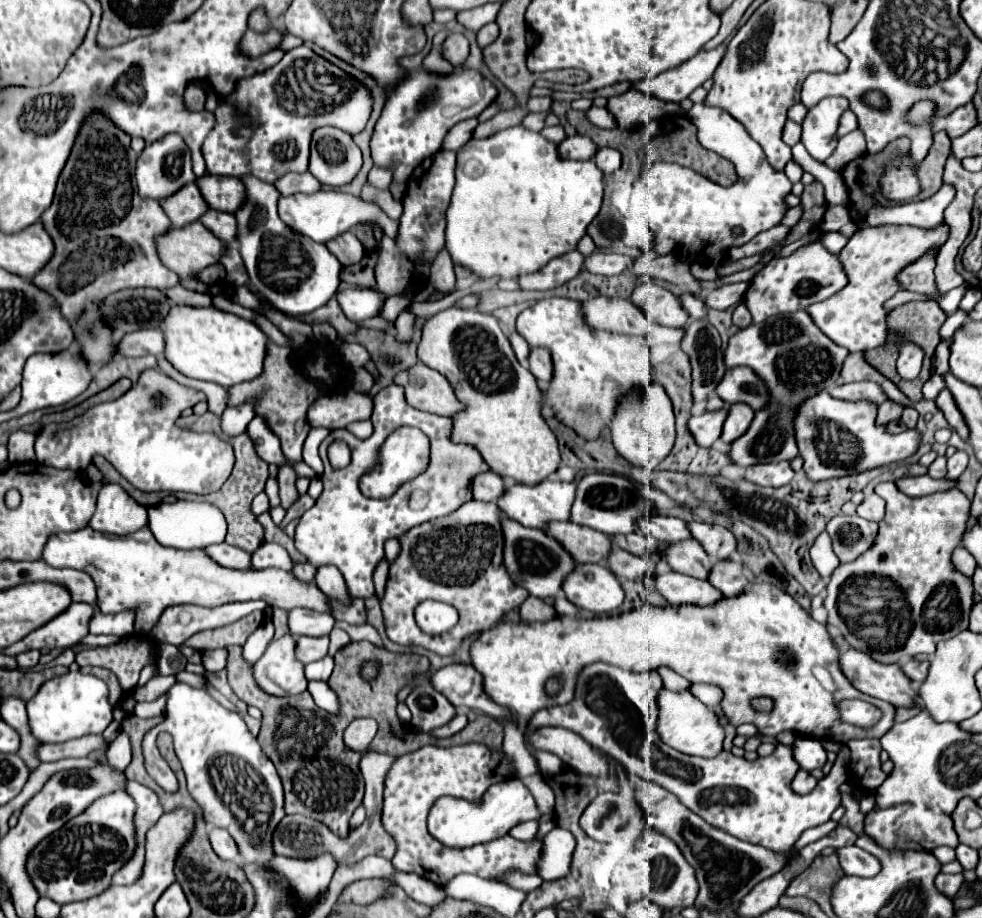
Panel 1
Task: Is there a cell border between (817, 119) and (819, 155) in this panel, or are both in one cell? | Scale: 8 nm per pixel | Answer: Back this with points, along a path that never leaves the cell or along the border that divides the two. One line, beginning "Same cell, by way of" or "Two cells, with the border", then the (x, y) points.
Same cell, by way of (816, 137)

